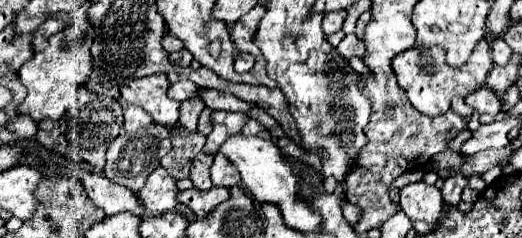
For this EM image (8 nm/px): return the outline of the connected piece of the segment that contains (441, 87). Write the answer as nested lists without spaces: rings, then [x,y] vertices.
[[[480,39],[468,57],[468,61],[462,67],[450,67],[444,61],[444,49],[442,47],[412,47],[392,59],[392,69],[398,77],[398,85],[406,91],[408,101],[414,109],[418,109],[424,115],[436,117],[450,109],[450,101],[454,95],[466,97],[478,87],[484,85],[484,79],[488,77],[488,67],[492,67],[492,55],[490,45],[486,39]]]

